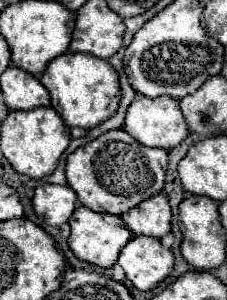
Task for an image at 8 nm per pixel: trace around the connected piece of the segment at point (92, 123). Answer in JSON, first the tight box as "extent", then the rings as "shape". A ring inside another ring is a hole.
{"extent":[41,52,121,128],"shape":[[[65,52],[63,56],[57,56],[43,72],[41,82],[49,90],[53,106],[57,106],[55,112],[65,120],[69,128],[95,128],[97,124],[109,120],[109,116],[117,110],[117,104],[121,100],[119,76],[115,68],[107,60],[93,58],[91,54]]]}

